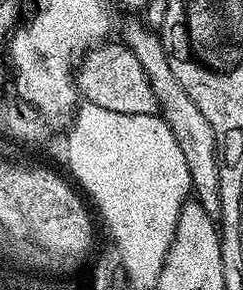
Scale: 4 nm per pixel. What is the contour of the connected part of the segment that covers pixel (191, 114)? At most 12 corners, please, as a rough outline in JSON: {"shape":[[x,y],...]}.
{"shape":[[145,23],[121,39],[188,162],[193,199],[220,214],[216,134]]}

